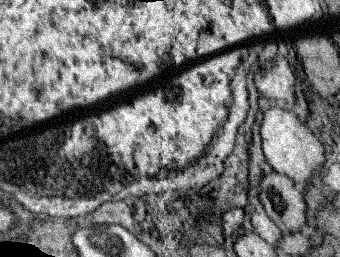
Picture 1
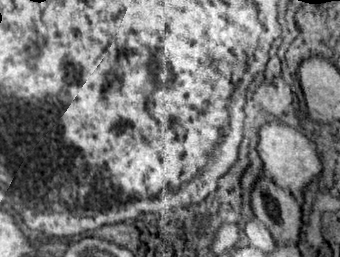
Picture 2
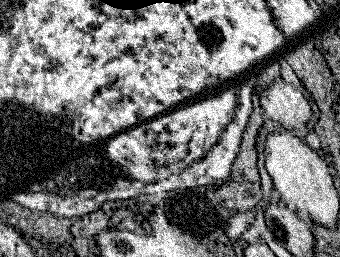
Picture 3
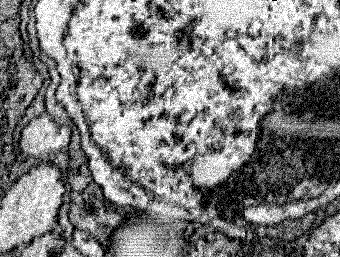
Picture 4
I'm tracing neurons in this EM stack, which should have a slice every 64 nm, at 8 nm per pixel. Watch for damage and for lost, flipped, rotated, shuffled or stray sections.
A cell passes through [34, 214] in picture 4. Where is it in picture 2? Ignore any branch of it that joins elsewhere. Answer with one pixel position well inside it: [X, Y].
[290, 157]

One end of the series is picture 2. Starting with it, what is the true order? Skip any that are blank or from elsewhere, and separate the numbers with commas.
2, 1, 3, 4

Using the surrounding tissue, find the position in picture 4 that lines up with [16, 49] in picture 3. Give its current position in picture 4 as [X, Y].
[331, 26]

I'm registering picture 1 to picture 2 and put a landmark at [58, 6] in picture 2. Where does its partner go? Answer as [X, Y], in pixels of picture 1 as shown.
[57, 22]

